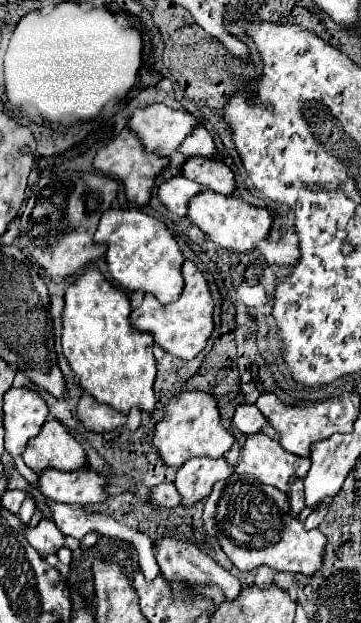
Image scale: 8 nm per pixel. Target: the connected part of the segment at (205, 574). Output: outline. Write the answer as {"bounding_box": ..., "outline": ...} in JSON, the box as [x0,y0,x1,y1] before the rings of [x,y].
{"bounding_box":[156,538,240,600],"outline":[[[162,538],[156,542],[156,562],[162,568],[162,576],[170,582],[174,580],[194,580],[194,584],[216,584],[222,588],[222,592],[226,594],[226,600],[234,600],[240,594],[240,580],[236,576],[232,576],[230,572],[226,572],[218,562],[214,562],[208,554],[204,554],[198,546],[188,544],[184,540],[176,540],[176,538]]]}

